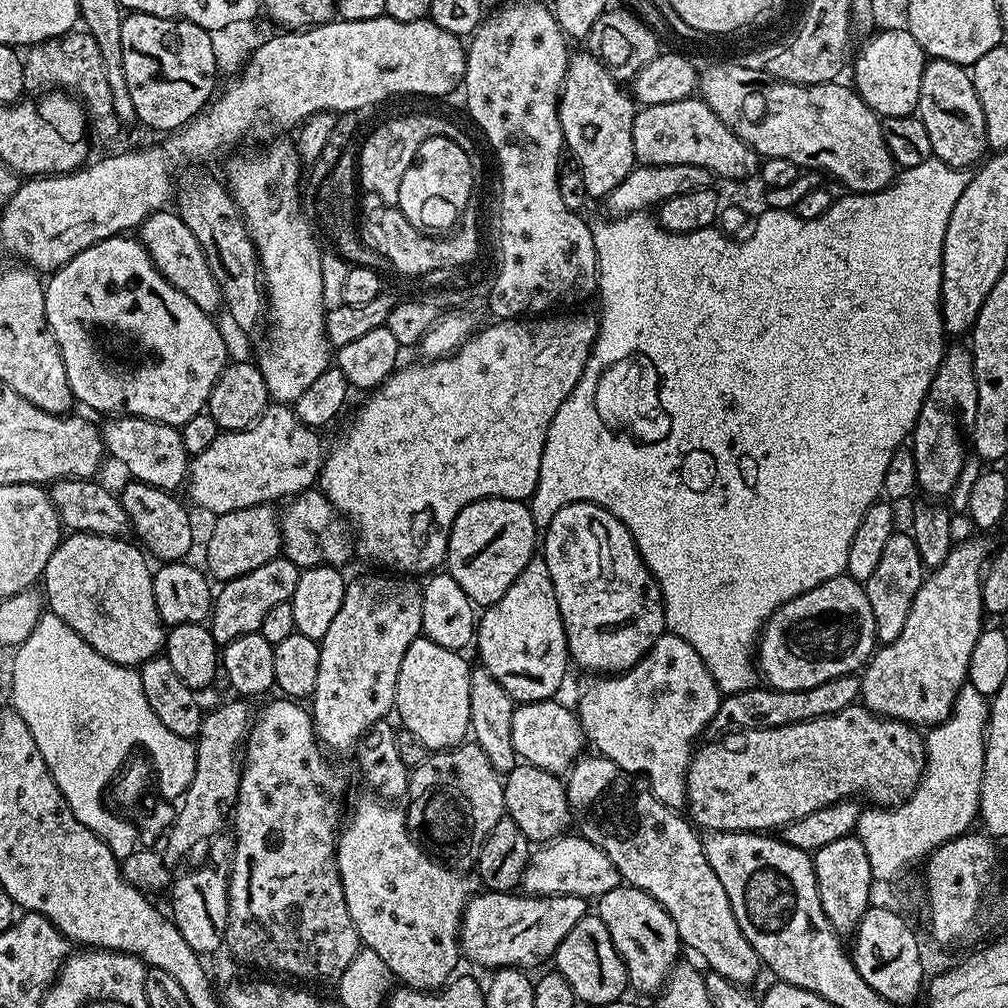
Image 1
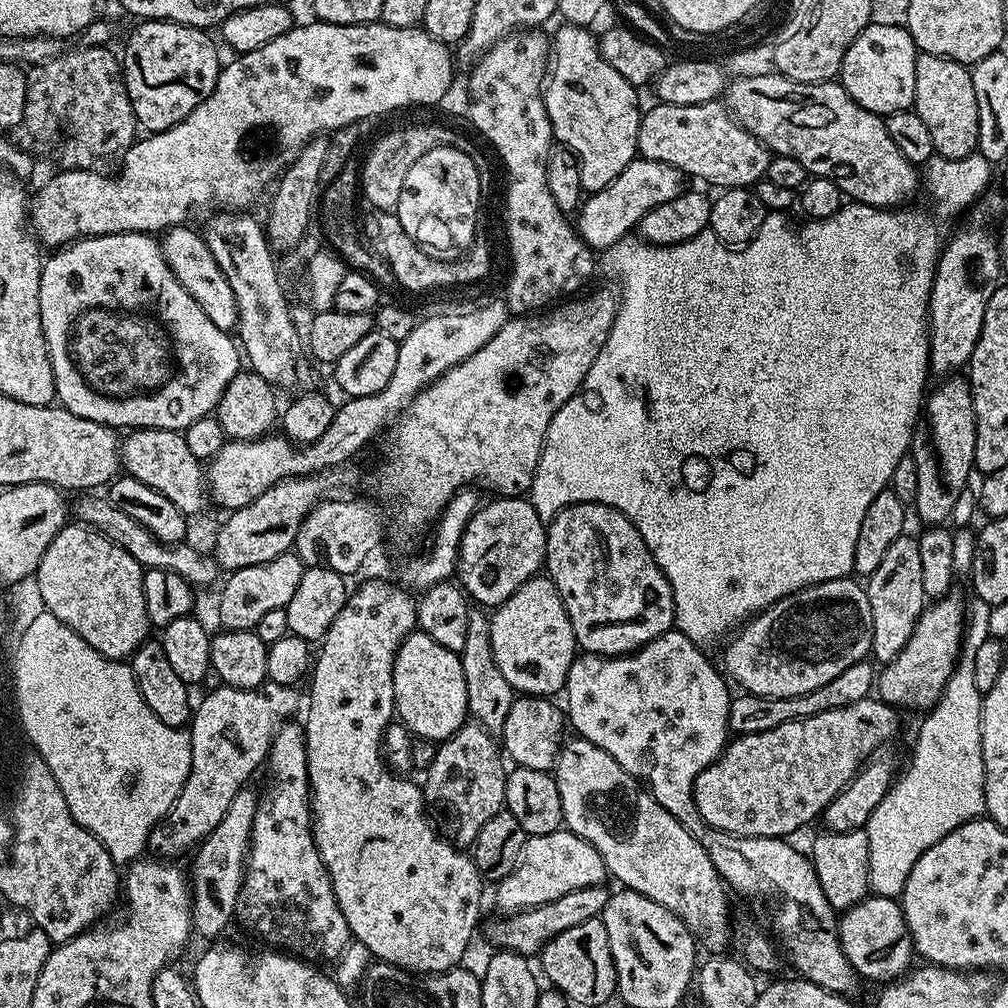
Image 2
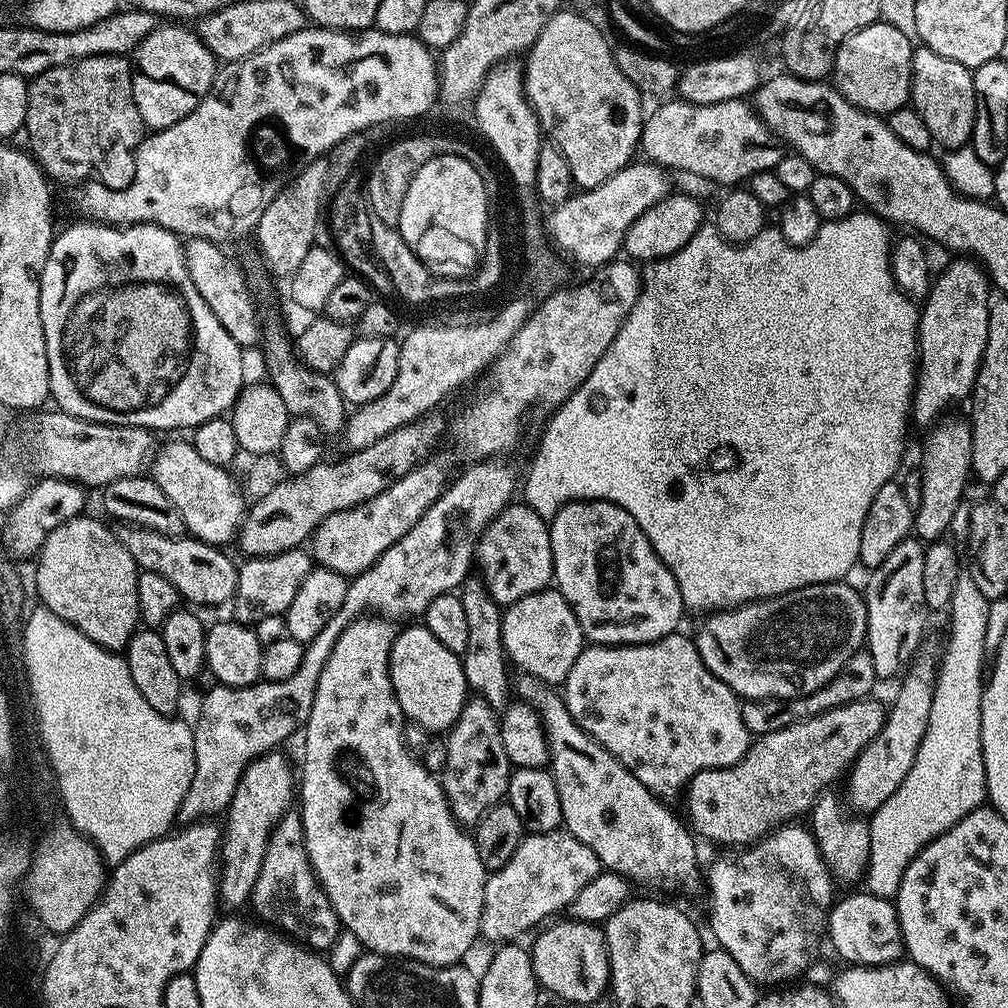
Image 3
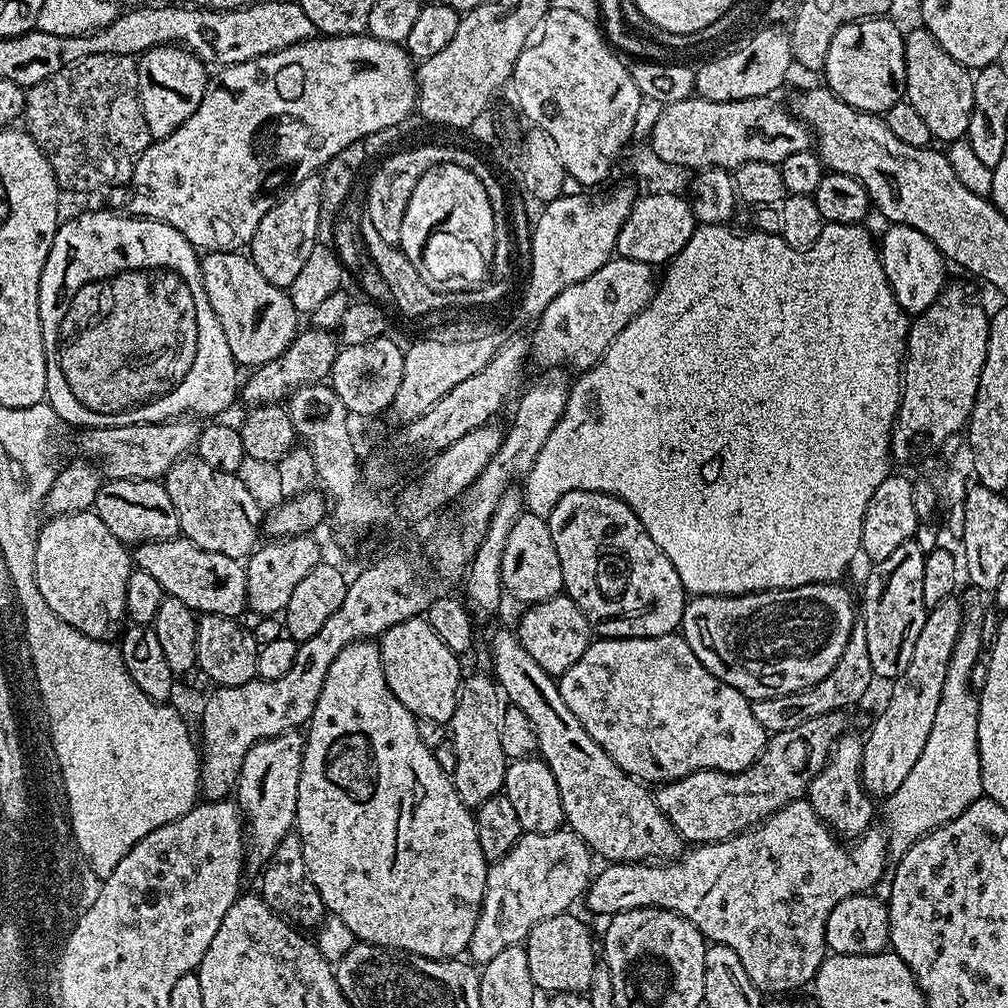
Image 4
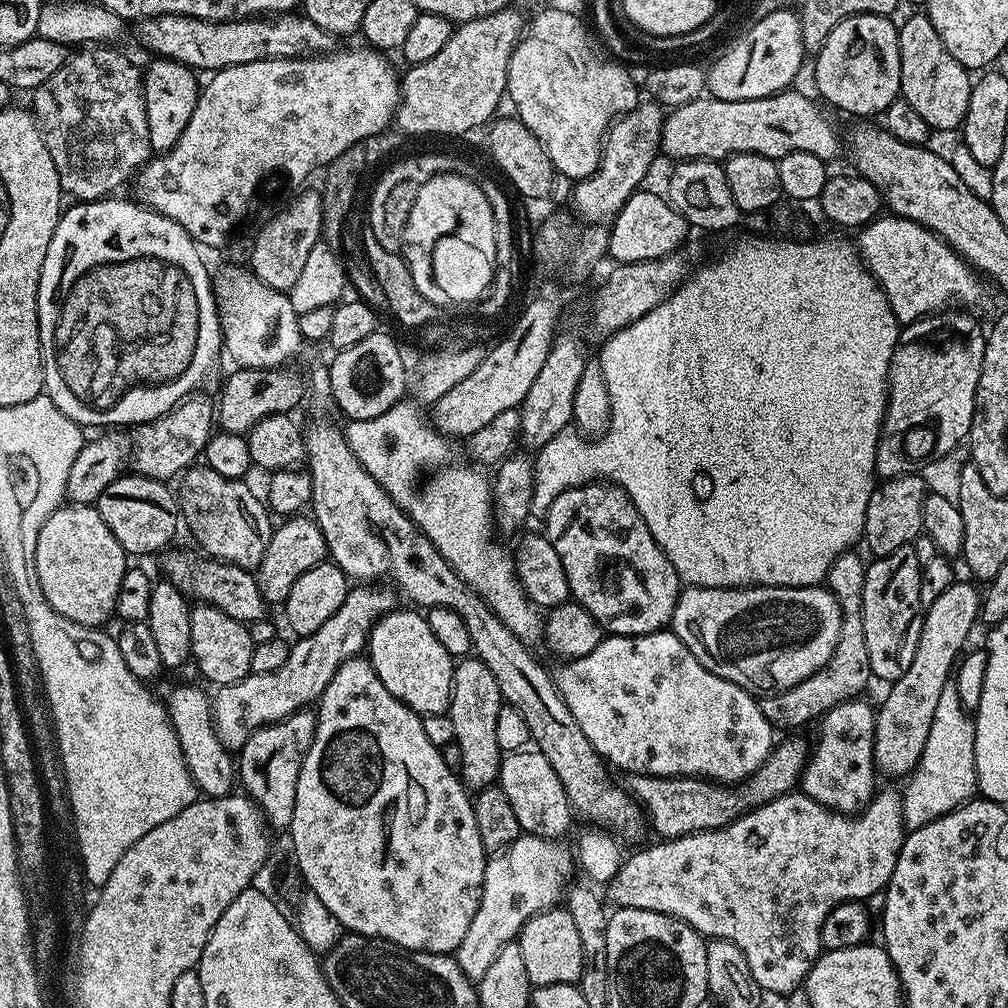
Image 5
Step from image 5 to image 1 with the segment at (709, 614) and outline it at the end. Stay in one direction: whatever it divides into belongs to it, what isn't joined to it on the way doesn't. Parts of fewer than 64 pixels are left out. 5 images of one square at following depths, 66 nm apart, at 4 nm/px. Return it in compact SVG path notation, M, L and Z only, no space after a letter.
M847 574L835 576L814 586L814 590L798 594L798 598L783 604L770 619L764 621L758 637L758 672L763 679L764 676L768 679L765 681L769 688L787 692L810 690L814 686L822 686L822 682L830 682L830 678L863 669L877 647L874 610L870 610L870 598L866 598L863 583L851 580Z

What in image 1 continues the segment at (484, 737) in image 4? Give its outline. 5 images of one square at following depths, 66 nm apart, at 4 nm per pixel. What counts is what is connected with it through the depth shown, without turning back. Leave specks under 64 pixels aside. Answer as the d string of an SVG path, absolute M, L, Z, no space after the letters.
M474 742L433 751L418 767L411 769L407 800L409 829L421 837L424 835L436 847L435 855L443 863L464 870L473 867L482 842L486 842L490 830L494 830L494 822L506 814L501 773L490 766L486 750Z

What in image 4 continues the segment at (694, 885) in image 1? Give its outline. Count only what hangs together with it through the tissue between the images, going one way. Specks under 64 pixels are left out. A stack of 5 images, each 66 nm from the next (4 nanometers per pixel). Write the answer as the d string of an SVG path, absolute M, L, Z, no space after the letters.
M500 628L492 636L492 669L494 677L501 693L506 697L507 703L513 708L522 710L526 718L530 718L530 726L534 726L536 735L536 746L539 759L550 766L550 774L558 782L558 794L562 798L562 810L567 827L576 835L584 839L584 843L592 849L597 857L605 856L608 862L619 862L621 864L638 864L641 862L652 862L659 858L667 862L682 852L682 841L674 826L664 815L656 804L655 795L647 792L645 785L634 776L629 776L614 763L610 754L586 734L582 722L574 718L570 706L562 699L560 685L520 644L519 635L508 628Z

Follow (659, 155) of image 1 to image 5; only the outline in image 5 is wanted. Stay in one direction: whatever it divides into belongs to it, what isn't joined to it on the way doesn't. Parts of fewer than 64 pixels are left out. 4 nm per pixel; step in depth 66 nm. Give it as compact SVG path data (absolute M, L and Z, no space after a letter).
M785 90L775 96L749 100L701 98L671 109L665 115L660 139L663 155L676 162L723 162L734 154L762 154L778 162L791 152L805 152L814 154L814 158L832 162L839 152L841 155L842 136L836 133L835 126L823 112L825 109L815 99L812 101L810 97L792 91Z

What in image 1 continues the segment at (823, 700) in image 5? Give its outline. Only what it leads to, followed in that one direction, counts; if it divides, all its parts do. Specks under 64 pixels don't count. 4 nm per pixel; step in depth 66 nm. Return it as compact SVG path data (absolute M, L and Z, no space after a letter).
M847 672L838 678L830 678L830 682L822 682L822 686L814 686L810 690L787 692L767 686L747 688L744 692L725 695L720 701L720 709L716 715L719 723L732 724L733 729L741 728L777 728L783 724L797 724L823 716L833 716L846 710L851 704L860 700L860 676Z

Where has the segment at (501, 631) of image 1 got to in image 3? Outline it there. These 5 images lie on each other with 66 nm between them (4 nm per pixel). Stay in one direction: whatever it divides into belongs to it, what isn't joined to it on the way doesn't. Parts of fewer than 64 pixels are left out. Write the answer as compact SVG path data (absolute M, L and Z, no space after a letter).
M555 587L543 588L541 592L526 594L518 602L507 605L502 612L502 642L504 655L511 667L525 676L533 676L553 686L563 685L570 674L570 666L578 662L578 654L586 647L584 631L574 610L562 598Z

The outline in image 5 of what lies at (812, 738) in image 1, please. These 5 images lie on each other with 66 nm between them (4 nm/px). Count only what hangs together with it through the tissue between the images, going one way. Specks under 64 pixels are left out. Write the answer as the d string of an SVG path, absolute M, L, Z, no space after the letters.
M800 734L789 736L792 736L789 740L784 740L781 744L779 741L773 747L771 754L766 758L766 762L753 776L740 781L739 784L729 786L694 776L643 776L640 772L634 772L627 777L628 781L623 781L622 787L640 805L650 828L652 824L653 830L657 832L657 837L677 840L686 834L709 832L715 828L726 826L732 820L737 820L744 813L751 812L754 808L761 808L762 805L769 804L774 798L785 796L787 792L793 791L799 785L800 776L804 772L805 766L808 765L810 744L809 741L804 741Z

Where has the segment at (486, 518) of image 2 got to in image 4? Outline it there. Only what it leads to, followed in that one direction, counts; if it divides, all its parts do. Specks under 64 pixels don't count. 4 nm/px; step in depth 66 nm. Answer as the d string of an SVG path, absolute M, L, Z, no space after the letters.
M525 510L518 522L514 522L500 559L500 587L520 606L541 604L564 592L562 562L558 562L558 550L554 550L554 538L545 517Z

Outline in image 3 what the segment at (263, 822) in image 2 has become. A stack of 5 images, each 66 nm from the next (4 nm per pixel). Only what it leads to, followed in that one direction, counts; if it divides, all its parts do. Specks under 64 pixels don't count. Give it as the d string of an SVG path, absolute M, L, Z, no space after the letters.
M299 811L287 812L270 834L250 904L256 907L255 915L261 921L271 922L285 937L303 944L305 948L327 950L342 931L340 919L324 893L323 886L316 879L316 872L308 860L308 851L304 849L304 827Z

